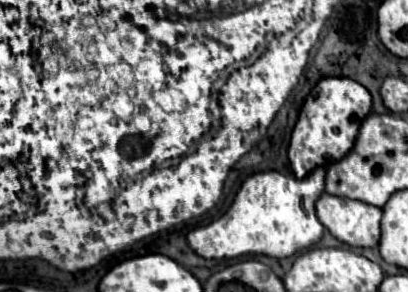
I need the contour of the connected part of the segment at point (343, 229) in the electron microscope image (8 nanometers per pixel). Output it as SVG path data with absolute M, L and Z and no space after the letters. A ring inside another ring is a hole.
M331 194L317 200L317 218L341 242L357 248L375 248L381 238L381 208Z

